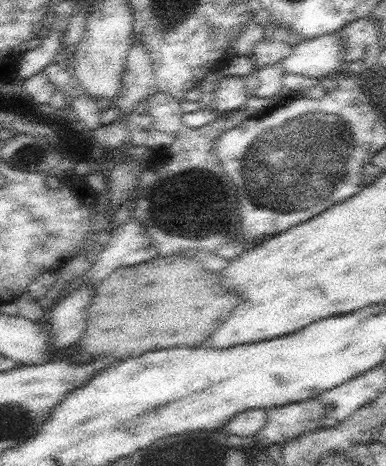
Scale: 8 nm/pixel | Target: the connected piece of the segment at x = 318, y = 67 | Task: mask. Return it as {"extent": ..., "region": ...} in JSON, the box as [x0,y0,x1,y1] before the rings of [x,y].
{"extent":[279,30,346,80],"region":[[[340,30],[315,39],[303,40],[295,45],[294,50],[279,61],[284,75],[297,74],[318,80],[334,76],[344,68],[346,43]]]}

